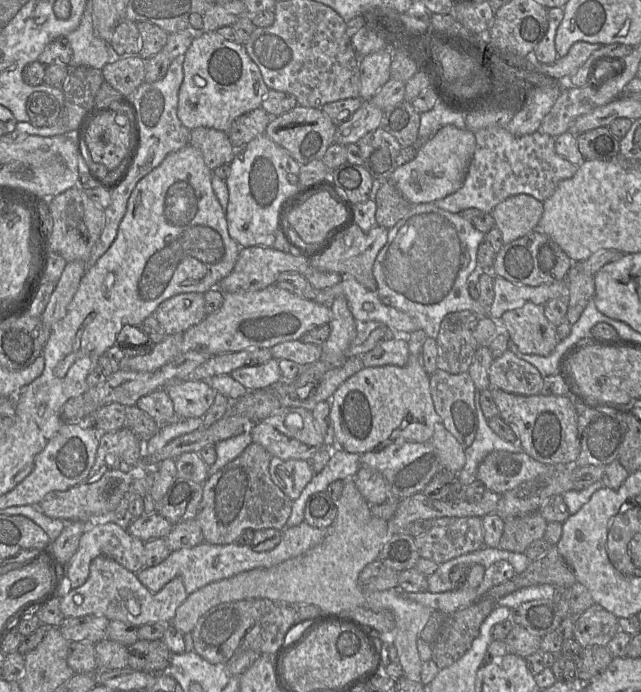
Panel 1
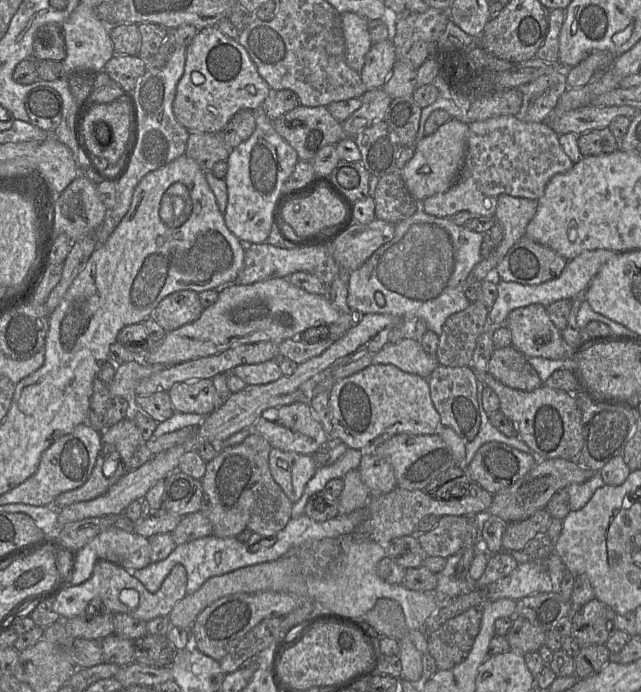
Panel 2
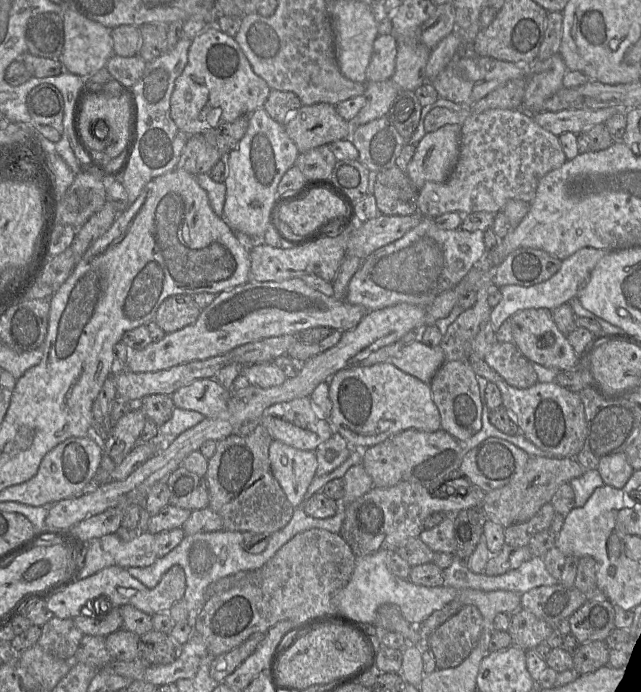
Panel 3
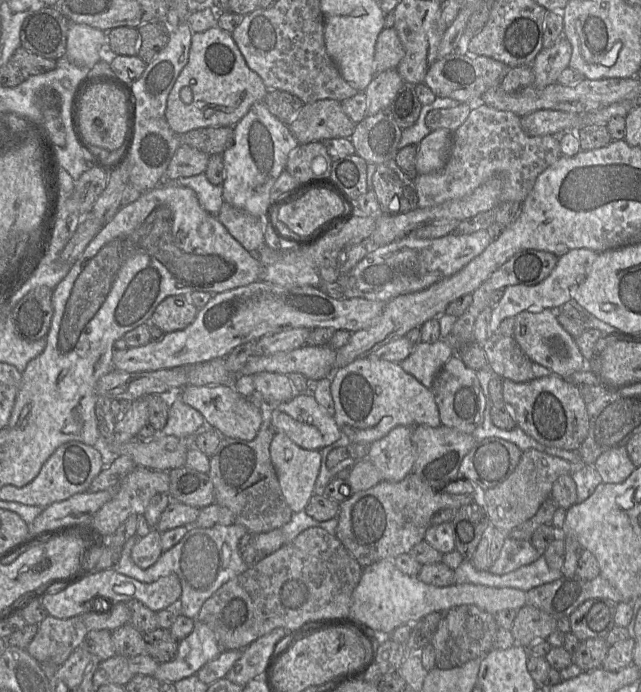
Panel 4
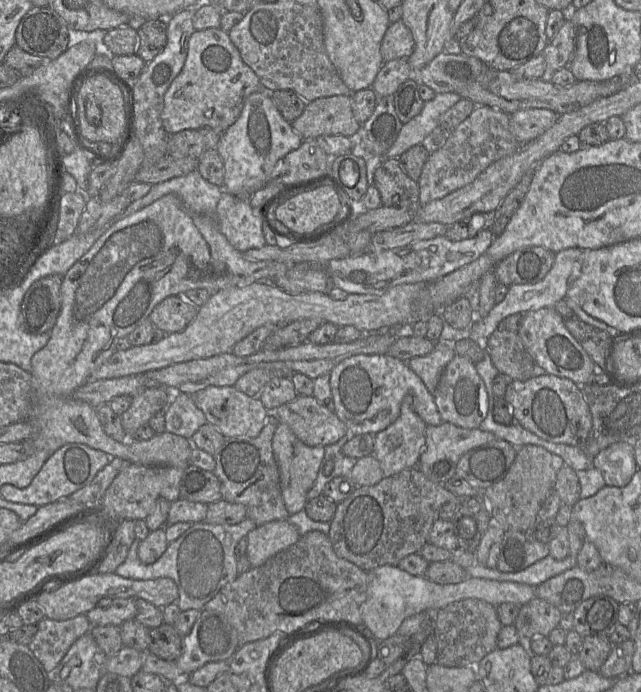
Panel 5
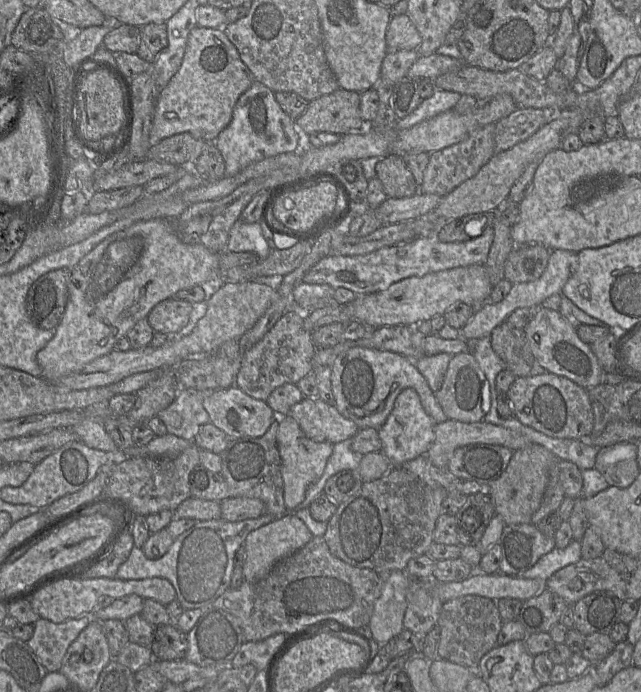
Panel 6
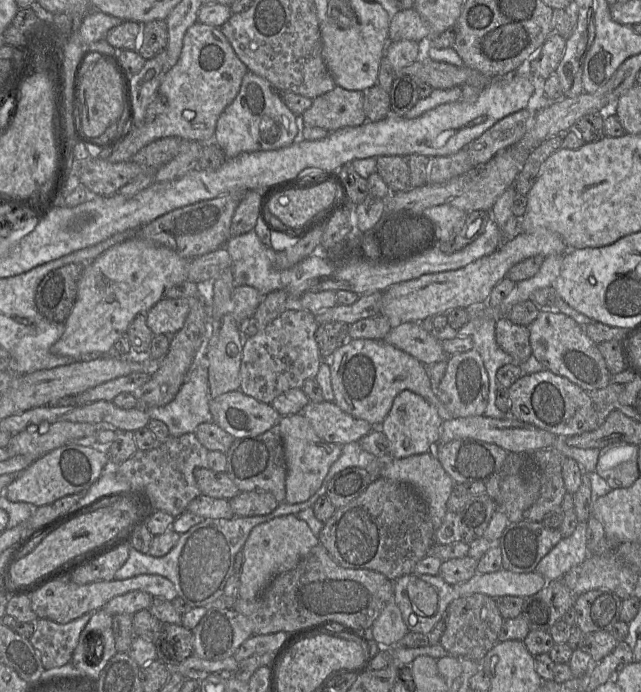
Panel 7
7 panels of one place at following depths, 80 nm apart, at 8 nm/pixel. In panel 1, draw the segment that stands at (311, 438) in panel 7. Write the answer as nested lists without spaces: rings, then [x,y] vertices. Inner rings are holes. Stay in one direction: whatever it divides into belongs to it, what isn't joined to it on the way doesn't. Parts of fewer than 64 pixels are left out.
[[[272,456],[269,464],[272,481],[292,501],[296,500],[314,476],[310,462],[300,459],[282,460]]]

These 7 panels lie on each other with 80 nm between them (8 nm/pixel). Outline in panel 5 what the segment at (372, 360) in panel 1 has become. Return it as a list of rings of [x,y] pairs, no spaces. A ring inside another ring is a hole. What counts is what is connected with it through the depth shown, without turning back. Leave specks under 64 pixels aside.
[[[439,339],[430,353],[413,357],[406,362],[409,368],[421,378],[427,389],[434,393],[444,369],[455,355],[454,341]]]

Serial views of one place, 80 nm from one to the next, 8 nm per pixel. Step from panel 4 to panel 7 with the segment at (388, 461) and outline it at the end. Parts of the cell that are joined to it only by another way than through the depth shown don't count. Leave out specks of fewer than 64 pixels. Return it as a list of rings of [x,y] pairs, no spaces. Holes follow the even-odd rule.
[[[403,390],[395,397],[379,429],[391,443],[391,457],[401,459],[433,450],[439,442],[443,422],[436,408],[423,397],[410,390]]]

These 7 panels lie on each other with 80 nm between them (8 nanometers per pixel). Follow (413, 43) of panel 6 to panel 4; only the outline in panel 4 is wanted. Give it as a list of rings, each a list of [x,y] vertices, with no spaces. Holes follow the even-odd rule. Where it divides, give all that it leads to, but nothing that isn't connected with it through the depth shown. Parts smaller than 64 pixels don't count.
[[[383,29],[379,34],[375,46],[375,72],[397,69],[405,55],[404,48],[398,37],[396,29]]]

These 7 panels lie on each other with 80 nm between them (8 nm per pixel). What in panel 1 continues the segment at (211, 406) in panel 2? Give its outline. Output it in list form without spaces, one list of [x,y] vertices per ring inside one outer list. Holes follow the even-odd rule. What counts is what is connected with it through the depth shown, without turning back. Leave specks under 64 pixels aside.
[[[189,379],[165,387],[179,418],[202,418],[214,402],[216,391],[208,381]]]

